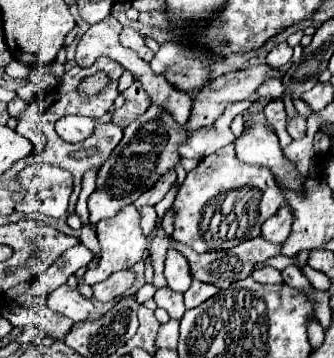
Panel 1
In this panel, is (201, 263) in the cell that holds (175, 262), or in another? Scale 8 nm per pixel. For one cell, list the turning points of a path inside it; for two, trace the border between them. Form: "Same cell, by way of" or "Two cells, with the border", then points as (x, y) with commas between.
Two cells, with the border (172, 245), (175, 251), (180, 252), (180, 254), (182, 254), (182, 256), (186, 258), (187, 267), (190, 267), (190, 274), (192, 275), (193, 280)

